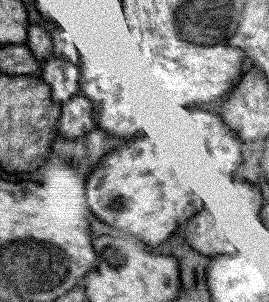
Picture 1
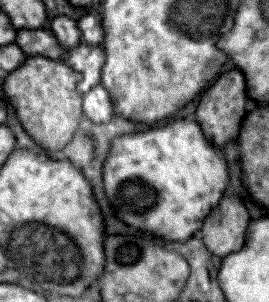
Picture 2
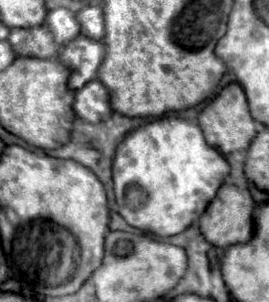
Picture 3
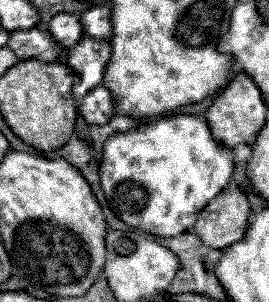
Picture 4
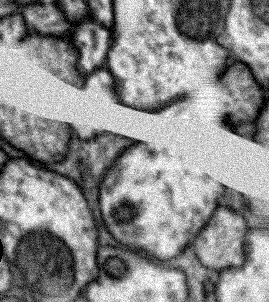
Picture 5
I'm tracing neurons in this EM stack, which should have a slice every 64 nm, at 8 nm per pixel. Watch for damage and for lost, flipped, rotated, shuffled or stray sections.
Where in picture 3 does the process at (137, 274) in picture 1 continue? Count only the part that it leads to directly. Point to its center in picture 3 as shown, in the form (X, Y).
(136, 272)

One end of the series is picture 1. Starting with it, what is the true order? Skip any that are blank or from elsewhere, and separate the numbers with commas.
1, 5, 3, 2, 4

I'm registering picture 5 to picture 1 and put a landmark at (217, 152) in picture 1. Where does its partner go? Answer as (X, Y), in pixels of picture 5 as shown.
(198, 179)

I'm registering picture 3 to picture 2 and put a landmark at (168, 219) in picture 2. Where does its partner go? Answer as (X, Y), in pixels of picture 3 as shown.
(158, 217)

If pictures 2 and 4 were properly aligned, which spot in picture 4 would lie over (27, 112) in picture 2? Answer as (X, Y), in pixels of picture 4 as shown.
(15, 119)

